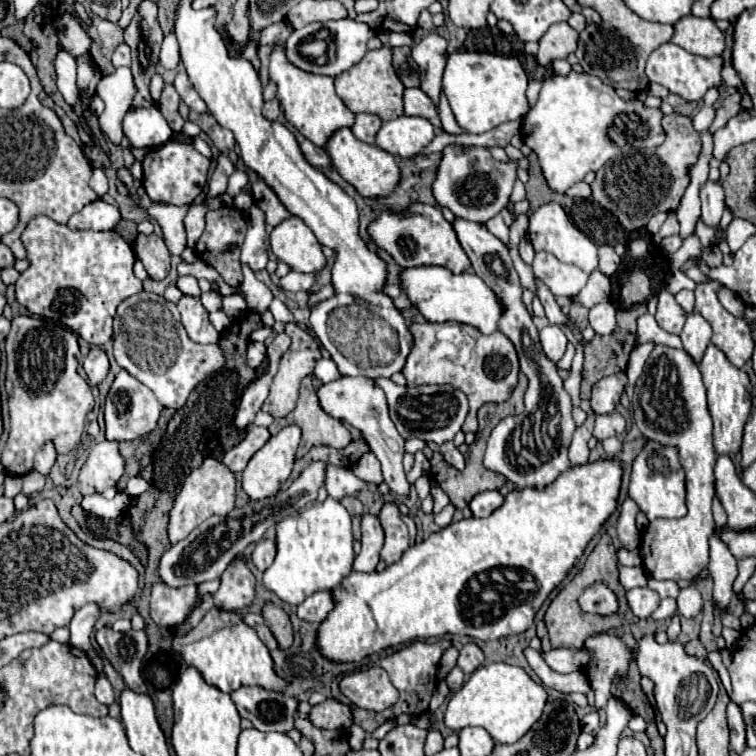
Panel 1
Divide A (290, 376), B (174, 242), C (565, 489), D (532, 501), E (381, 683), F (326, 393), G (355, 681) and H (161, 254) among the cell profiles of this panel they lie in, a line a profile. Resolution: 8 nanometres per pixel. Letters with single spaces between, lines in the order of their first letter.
A
B
C D
E G
F
H

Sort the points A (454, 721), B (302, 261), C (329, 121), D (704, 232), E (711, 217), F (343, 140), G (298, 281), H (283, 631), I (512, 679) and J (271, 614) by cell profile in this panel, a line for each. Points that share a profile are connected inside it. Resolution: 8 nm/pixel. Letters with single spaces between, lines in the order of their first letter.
A I
B
C
D
E
F
G
H J

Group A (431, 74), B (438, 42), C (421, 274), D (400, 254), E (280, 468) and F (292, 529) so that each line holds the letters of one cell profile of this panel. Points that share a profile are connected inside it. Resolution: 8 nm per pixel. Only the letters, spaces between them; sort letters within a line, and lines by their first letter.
A B
C
D
E
F

